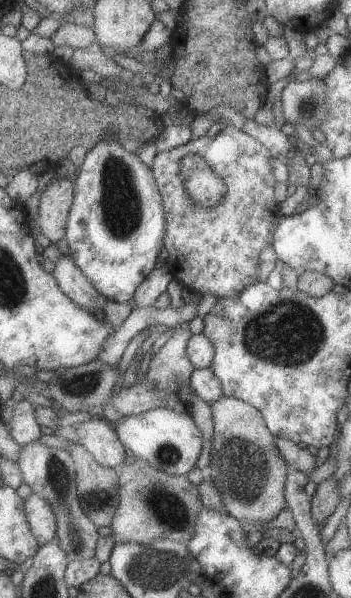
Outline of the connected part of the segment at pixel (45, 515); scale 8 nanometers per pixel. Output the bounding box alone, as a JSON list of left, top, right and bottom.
[24,493,57,548]

